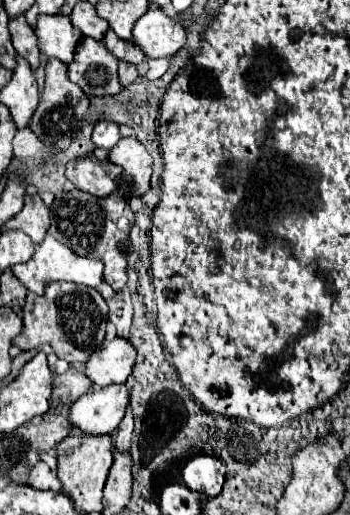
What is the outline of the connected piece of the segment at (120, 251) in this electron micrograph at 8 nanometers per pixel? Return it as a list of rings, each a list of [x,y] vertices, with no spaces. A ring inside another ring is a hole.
[[[77,189],[63,193],[65,199],[55,199],[51,205],[49,235],[55,237],[59,243],[67,245],[77,255],[101,259],[105,263],[105,281],[115,291],[121,291],[127,283],[127,255],[133,251],[133,245],[129,241],[129,231],[121,231],[117,227],[117,221],[125,209],[123,197],[115,193],[107,197],[95,197]]]

